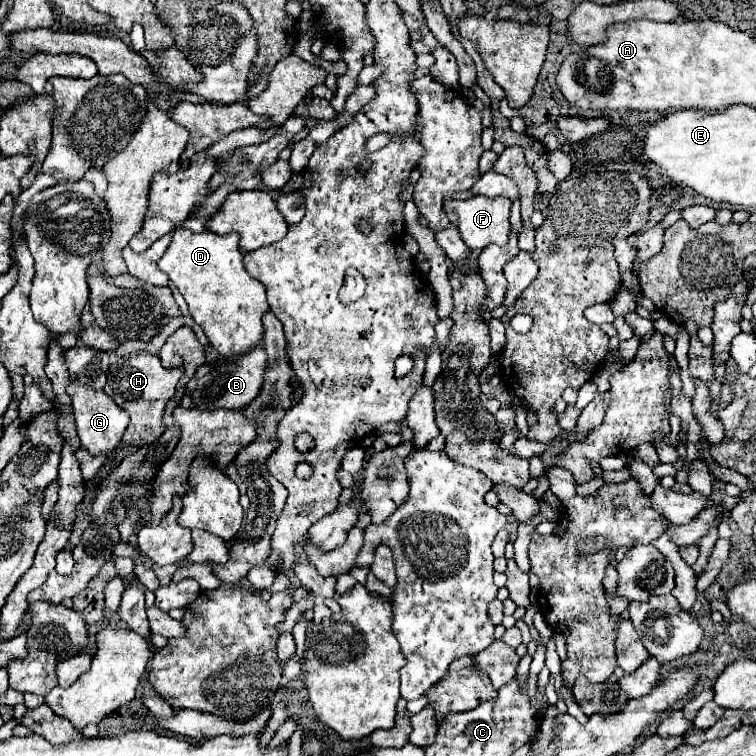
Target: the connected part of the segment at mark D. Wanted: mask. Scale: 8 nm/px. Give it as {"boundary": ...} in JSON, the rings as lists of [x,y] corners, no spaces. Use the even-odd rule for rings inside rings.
{"boundary":[[[177,227],[173,231],[171,245],[167,247],[165,255],[159,261],[159,269],[169,275],[169,279],[175,283],[179,293],[185,297],[189,305],[189,313],[193,321],[203,329],[207,335],[209,343],[225,357],[231,355],[243,355],[249,353],[255,345],[261,345],[261,335],[263,335],[263,323],[261,317],[269,311],[267,299],[265,299],[265,287],[257,279],[253,279],[245,267],[243,267],[243,255],[239,251],[239,235],[229,233],[229,235],[215,235],[211,231],[201,231],[193,233],[187,229]]]}

